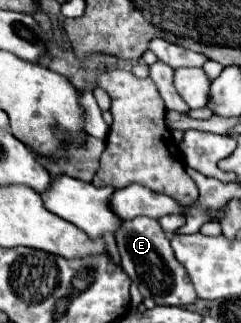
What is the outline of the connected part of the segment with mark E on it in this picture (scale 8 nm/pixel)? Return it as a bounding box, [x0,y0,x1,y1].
[115,217,197,307]

